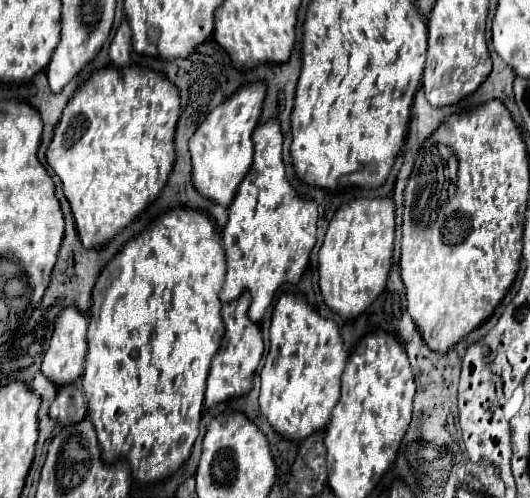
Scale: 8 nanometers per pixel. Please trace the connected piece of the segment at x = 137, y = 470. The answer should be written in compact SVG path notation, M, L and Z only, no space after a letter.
M177 207L153 221L149 227L145 227L139 235L129 239L123 249L103 267L103 271L97 277L97 283L93 287L91 295L91 307L89 307L89 331L87 331L87 341L89 341L89 351L85 359L85 373L83 373L83 393L87 397L89 405L89 421L93 423L97 431L97 439L103 451L103 459L115 461L127 459L133 471L133 477L137 481L159 481L169 475L173 475L183 461L187 461L191 447L199 435L199 421L201 421L201 411L203 411L203 393L205 393L205 379L209 373L209 363L215 357L219 349L219 341L223 337L223 321L221 321L221 301L219 301L219 291L221 283L225 279L225 251L221 245L221 237L215 231L213 221L197 211L197 209L185 209Z

